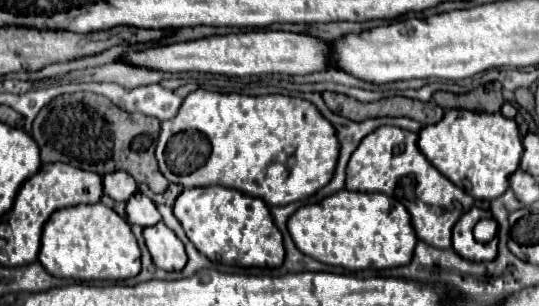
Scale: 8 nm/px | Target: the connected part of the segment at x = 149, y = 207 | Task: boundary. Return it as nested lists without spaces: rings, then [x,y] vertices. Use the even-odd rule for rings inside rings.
[[[140,192],[132,194],[130,200],[126,202],[126,214],[128,214],[130,224],[138,224],[142,228],[158,224],[162,220],[162,216],[158,214],[154,202],[148,196],[140,194]]]

